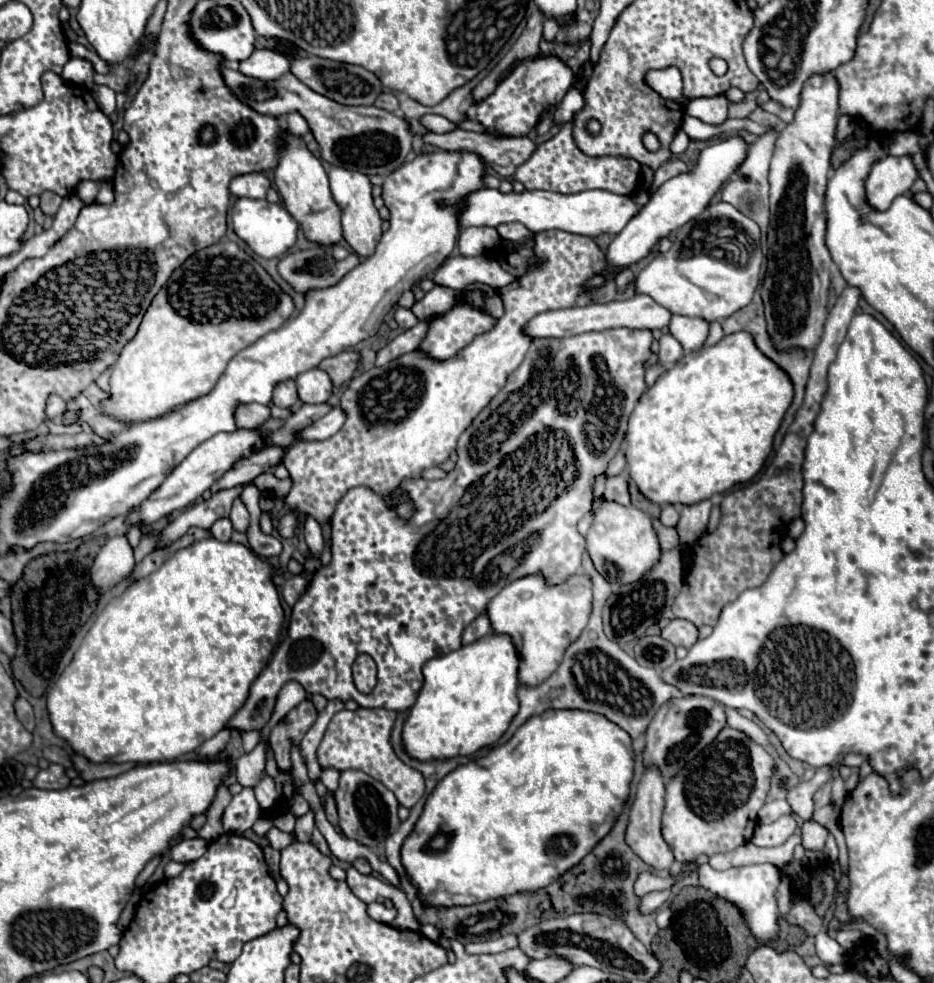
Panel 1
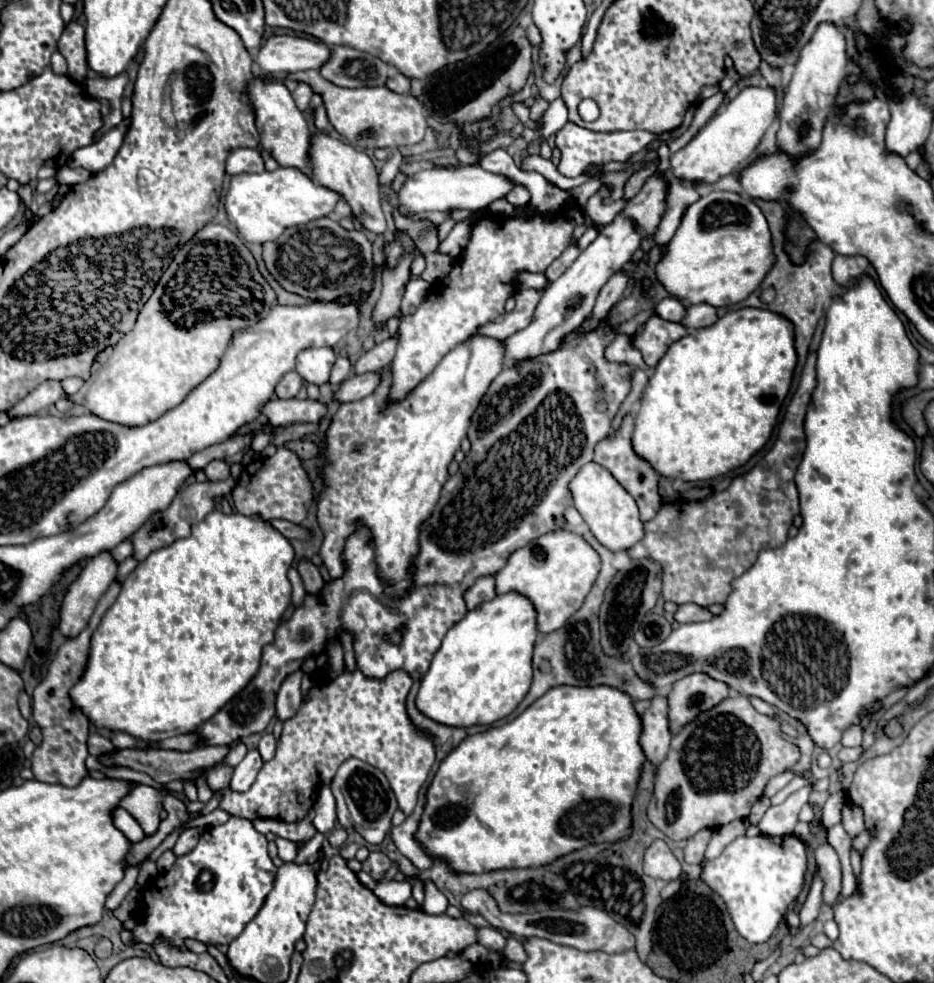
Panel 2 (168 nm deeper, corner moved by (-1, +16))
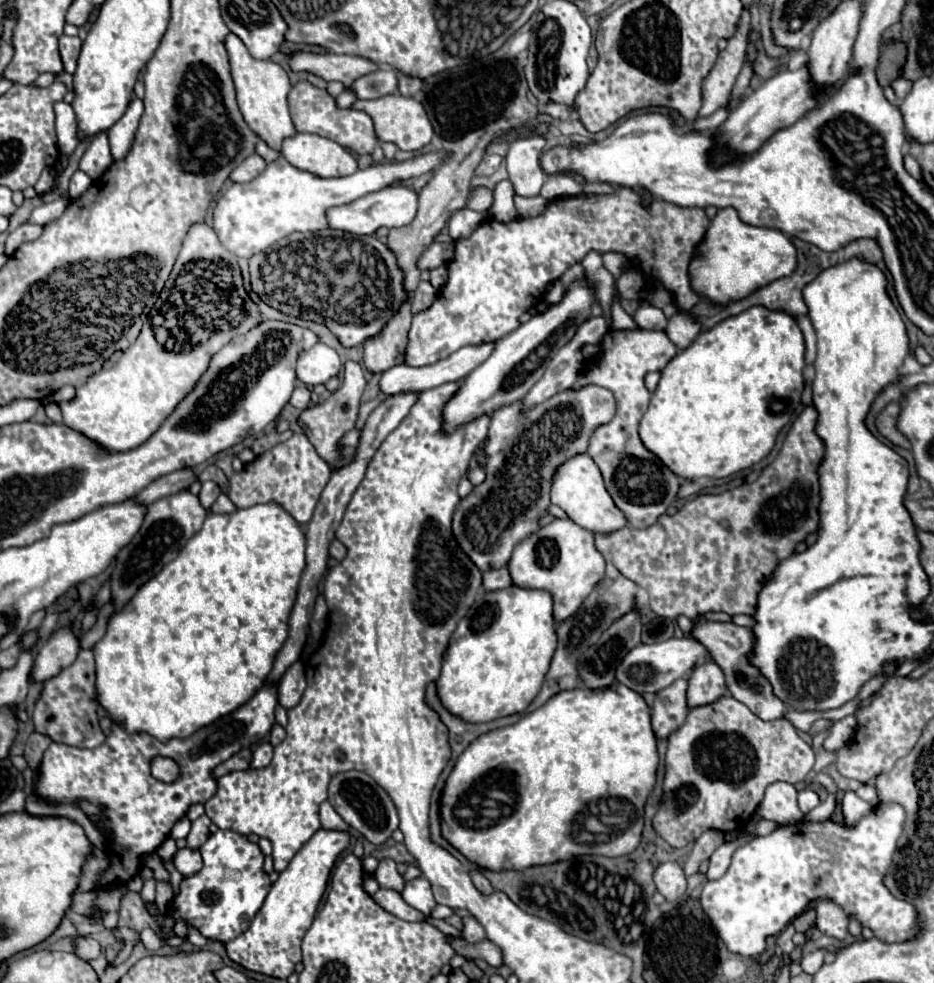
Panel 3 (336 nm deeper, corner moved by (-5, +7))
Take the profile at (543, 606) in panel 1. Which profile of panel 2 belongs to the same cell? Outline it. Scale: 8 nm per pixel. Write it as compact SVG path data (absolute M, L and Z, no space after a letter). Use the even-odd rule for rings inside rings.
M555 528L547 534L541 534L539 538L531 540L527 546L517 548L507 564L495 574L497 580L497 592L521 592L527 596L535 608L537 608L537 624L539 632L553 632L553 628L561 628L581 608L585 596L589 594L589 588L593 586L597 574L601 568L599 554L591 548L591 544L567 530L567 528Z

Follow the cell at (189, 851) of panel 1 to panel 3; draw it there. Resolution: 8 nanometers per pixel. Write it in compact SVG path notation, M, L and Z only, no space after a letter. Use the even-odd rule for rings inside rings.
M179 849L173 857L173 863L175 863L175 869L181 873L181 875L193 875L201 869L201 855L197 849Z

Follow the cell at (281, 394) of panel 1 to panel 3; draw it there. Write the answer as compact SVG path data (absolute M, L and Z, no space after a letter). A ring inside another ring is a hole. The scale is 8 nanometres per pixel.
M297 383L297 387L293 389L293 393L291 393L291 399L289 399L289 403L293 405L293 407L297 407L297 409L307 409L309 407L309 403L311 403L311 391L307 391L307 387L303 385L303 383Z

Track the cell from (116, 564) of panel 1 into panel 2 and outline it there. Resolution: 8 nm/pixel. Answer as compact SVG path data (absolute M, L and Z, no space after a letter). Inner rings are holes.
M101 552L93 560L87 560L79 578L69 586L61 602L59 632L67 638L75 638L87 626L99 598L105 594L109 584L115 580L117 564L109 552Z

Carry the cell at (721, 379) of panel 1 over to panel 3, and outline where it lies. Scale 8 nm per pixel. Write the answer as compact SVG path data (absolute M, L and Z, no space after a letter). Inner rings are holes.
M751 307L735 317L727 317L713 329L703 331L661 371L661 381L639 423L639 437L667 469L683 479L725 479L737 471L749 469L767 457L779 431L789 423L793 411L801 403L805 385L801 375L803 365L805 341L791 315L765 307Z

